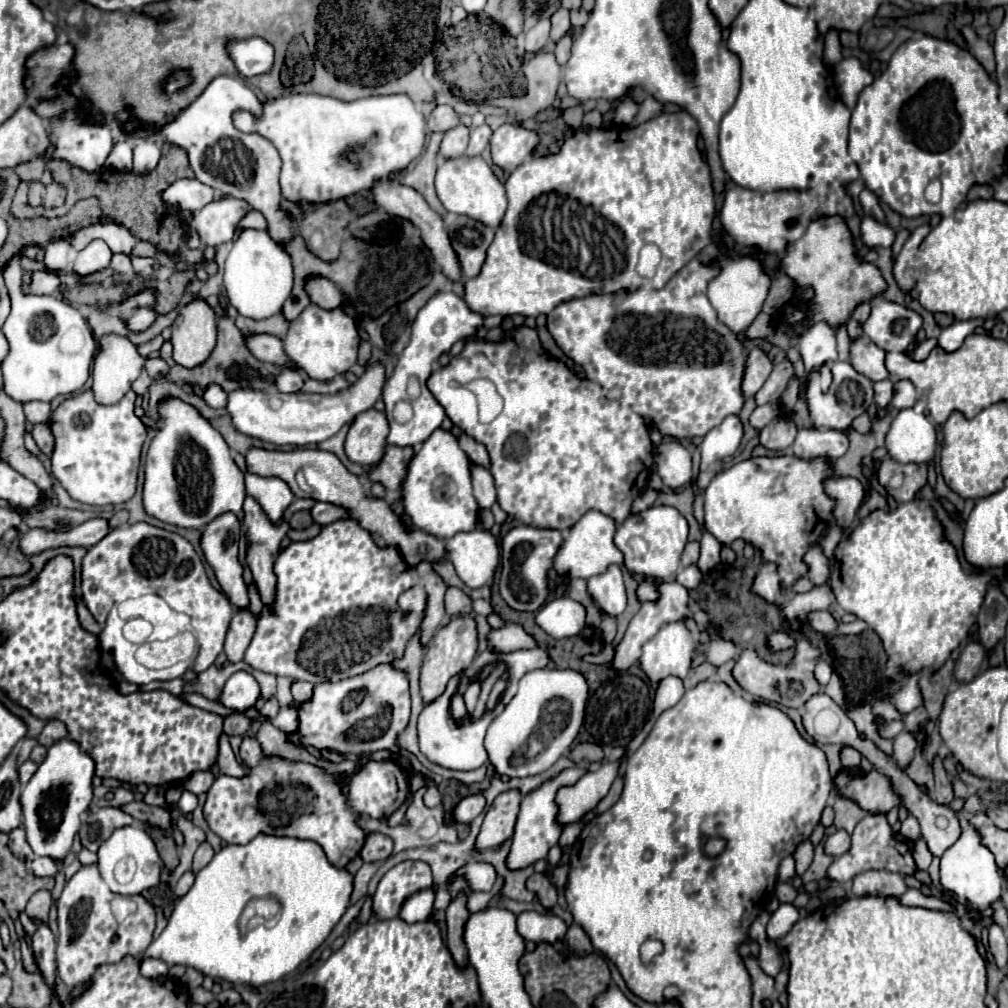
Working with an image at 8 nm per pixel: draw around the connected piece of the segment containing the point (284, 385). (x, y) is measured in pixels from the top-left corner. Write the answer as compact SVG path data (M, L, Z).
M280 366L278 374L276 374L276 388L282 392L296 392L302 388L304 384L304 376L300 370L296 368L288 368L288 366Z

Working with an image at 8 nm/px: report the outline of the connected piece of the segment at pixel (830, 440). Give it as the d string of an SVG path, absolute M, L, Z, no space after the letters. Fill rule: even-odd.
M798 430L798 436L792 444L792 450L796 456L802 458L816 458L816 456L830 456L840 458L848 452L848 436L838 430Z

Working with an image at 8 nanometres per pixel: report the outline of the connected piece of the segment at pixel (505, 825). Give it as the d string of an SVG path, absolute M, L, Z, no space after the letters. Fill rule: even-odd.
M516 788L496 796L490 810L486 812L482 832L476 838L476 848L494 848L512 836L516 816L520 812L520 802L522 794Z

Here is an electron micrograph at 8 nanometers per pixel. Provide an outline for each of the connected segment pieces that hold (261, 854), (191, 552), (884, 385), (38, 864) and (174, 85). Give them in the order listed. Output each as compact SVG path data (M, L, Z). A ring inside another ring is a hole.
M258 834L256 838L252 838L248 844L232 844L232 846L224 846L208 866L204 866L198 874L196 874L196 880L194 880L194 886L188 890L186 896L182 896L178 902L176 902L176 908L168 920L168 926L164 928L164 932L160 934L158 940L154 940L146 950L144 950L144 958L158 958L158 960L164 960L168 962L170 966L174 964L184 964L184 966L192 966L196 970L200 970L202 974L206 976L214 976L214 978L224 978L228 982L238 982L238 984L252 984L252 986L262 986L262 984L268 984L268 982L276 982L280 980L284 974L290 974L294 972L304 960L310 958L310 954L328 938L328 934L332 932L332 928L338 924L338 920L342 918L342 914L346 912L348 908L348 902L350 902L350 892L352 892L352 874L348 874L346 870L340 870L340 868L334 868L328 860L326 860L326 854L324 850L312 842L312 840L298 840L298 838L288 838L288 836L274 836L274 834ZM262 896L276 896L280 902L282 902L282 912L278 912L276 920L270 922L270 926L266 922L266 918L262 916L252 916L246 924L242 924L242 912L244 912L244 906L248 900L252 898L262 898Z
M146 522L118 526L88 550L82 560L82 598L96 622L106 622L114 604L142 594L158 594L176 612L192 618L192 628L200 646L200 654L192 666L196 674L214 664L224 648L224 638L232 618L228 598L216 590L204 570L204 564L192 544L176 532L156 528Z
M880 380L880 382L874 382L874 400L876 400L876 406L880 412L886 412L890 406L892 406L892 398L896 394L896 388L894 388L894 382L892 380Z
M38 856L28 866L36 876L56 876L62 868L62 862L56 862L54 858L48 856Z
M174 72L174 74L168 78L166 90L168 90L168 92L174 92L174 90L178 90L178 88L184 88L188 82L190 82L188 72Z

